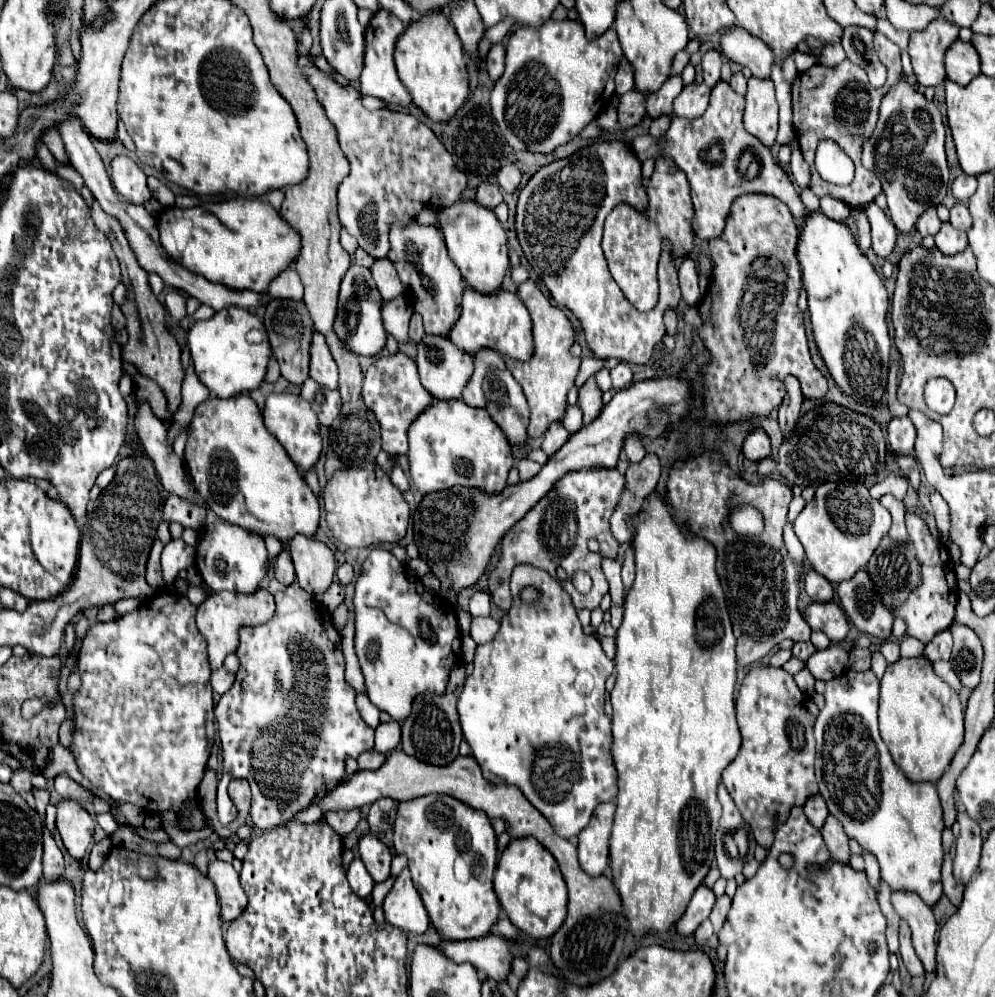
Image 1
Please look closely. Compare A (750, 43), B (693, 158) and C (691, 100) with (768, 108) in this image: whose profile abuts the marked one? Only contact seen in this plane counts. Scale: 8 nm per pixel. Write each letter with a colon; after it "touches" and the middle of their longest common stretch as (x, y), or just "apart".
A: touches (760, 79)
B: touches (748, 131)
C: apart

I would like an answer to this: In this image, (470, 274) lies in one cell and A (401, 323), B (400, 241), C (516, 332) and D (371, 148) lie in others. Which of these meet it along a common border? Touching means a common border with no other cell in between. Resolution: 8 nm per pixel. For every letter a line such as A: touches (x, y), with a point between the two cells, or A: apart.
A: apart
B: touches (450, 257)
C: touches (482, 291)
D: touches (452, 203)

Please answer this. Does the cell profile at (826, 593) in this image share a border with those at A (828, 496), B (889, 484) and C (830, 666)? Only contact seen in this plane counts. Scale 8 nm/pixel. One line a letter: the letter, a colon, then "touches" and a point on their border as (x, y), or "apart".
A: touches (823, 576)
B: apart
C: apart

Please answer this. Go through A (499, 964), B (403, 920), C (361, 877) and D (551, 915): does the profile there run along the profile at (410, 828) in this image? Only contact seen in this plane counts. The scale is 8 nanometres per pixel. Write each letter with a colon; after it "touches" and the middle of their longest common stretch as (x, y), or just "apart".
A: touches (465, 939)
B: touches (419, 895)
C: apart
D: touches (493, 887)

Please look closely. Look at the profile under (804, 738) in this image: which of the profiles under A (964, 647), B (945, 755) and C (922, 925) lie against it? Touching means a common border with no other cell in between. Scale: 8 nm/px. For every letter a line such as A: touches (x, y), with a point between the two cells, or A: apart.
A: apart
B: apart
C: apart

